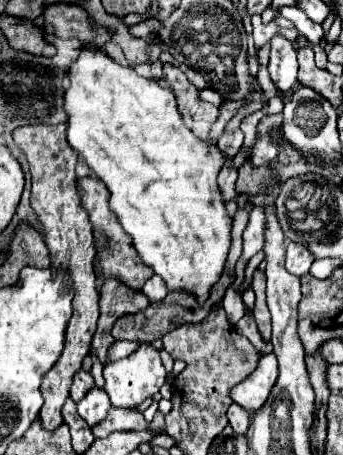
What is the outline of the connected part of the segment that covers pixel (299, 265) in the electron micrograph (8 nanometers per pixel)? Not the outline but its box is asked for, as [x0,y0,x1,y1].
[285,242,313,276]

